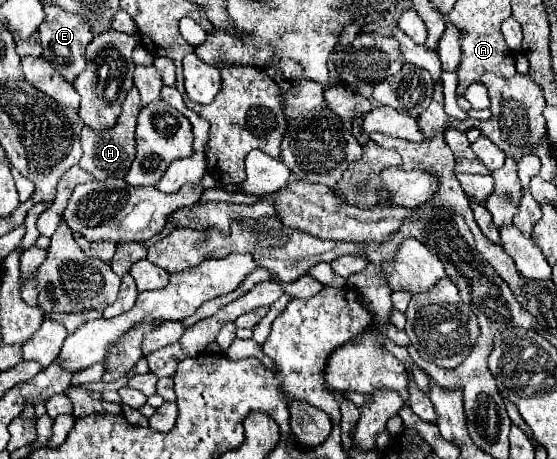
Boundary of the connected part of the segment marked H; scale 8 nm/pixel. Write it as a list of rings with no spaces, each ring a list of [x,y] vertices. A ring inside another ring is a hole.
[[[132,88],[122,104],[122,112],[118,116],[118,122],[114,128],[108,128],[108,132],[92,132],[88,126],[82,128],[82,158],[80,158],[80,166],[94,174],[96,180],[100,180],[100,176],[114,176],[114,178],[124,178],[126,172],[130,170],[130,164],[136,156],[136,138],[134,138],[134,130],[136,130],[136,118],[140,112],[142,104],[140,104],[140,94],[138,88]]]

